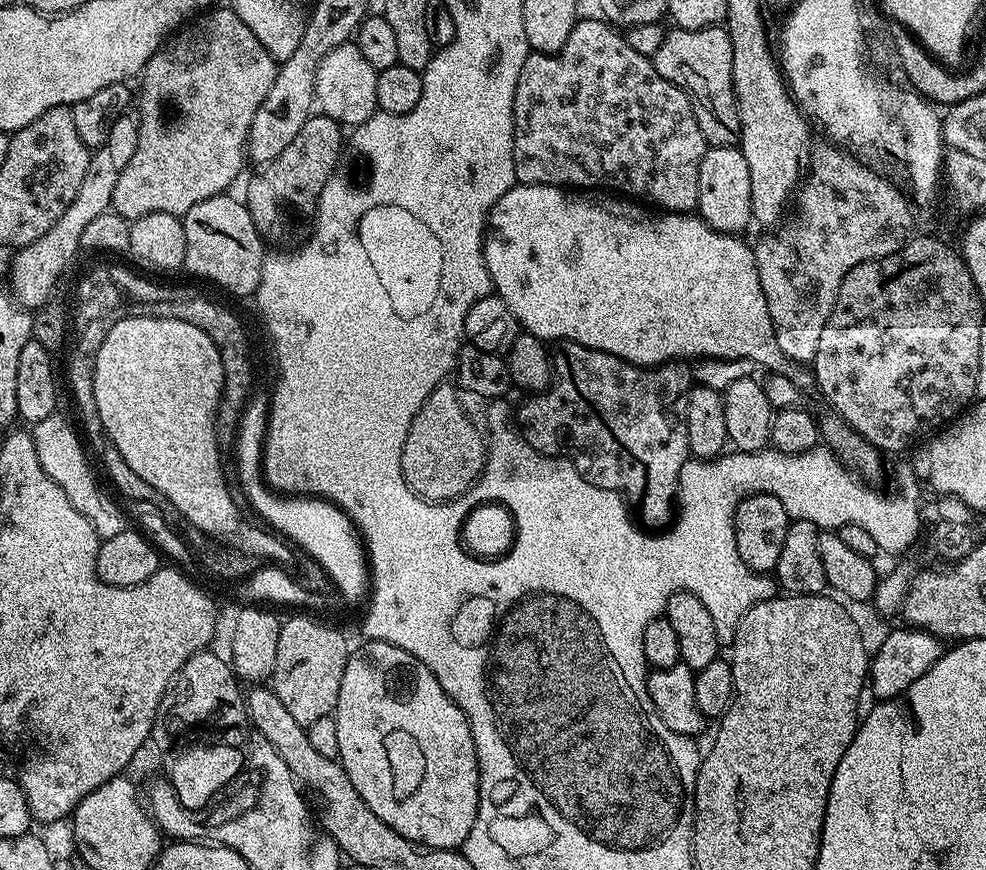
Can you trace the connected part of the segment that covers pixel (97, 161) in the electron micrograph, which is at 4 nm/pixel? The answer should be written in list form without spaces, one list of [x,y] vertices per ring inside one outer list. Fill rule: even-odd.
[[[129,110],[120,115],[118,122],[114,122],[114,127],[110,130],[110,138],[106,138],[106,142],[102,142],[89,155],[86,178],[82,178],[82,186],[78,186],[78,194],[66,214],[62,214],[62,218],[58,218],[58,222],[54,222],[54,226],[50,226],[50,230],[46,230],[46,234],[38,238],[38,242],[30,242],[24,248],[15,249],[12,273],[6,277],[13,300],[18,299],[18,290],[32,290],[32,286],[36,286],[36,276],[52,276],[52,272],[57,272],[63,277],[67,273],[68,263],[75,258],[76,252],[81,251],[82,233],[87,224],[93,218],[98,218],[98,214],[112,208],[114,186],[118,186],[122,170],[126,170],[130,158],[134,158],[134,150],[138,150],[139,133],[139,111]]]

